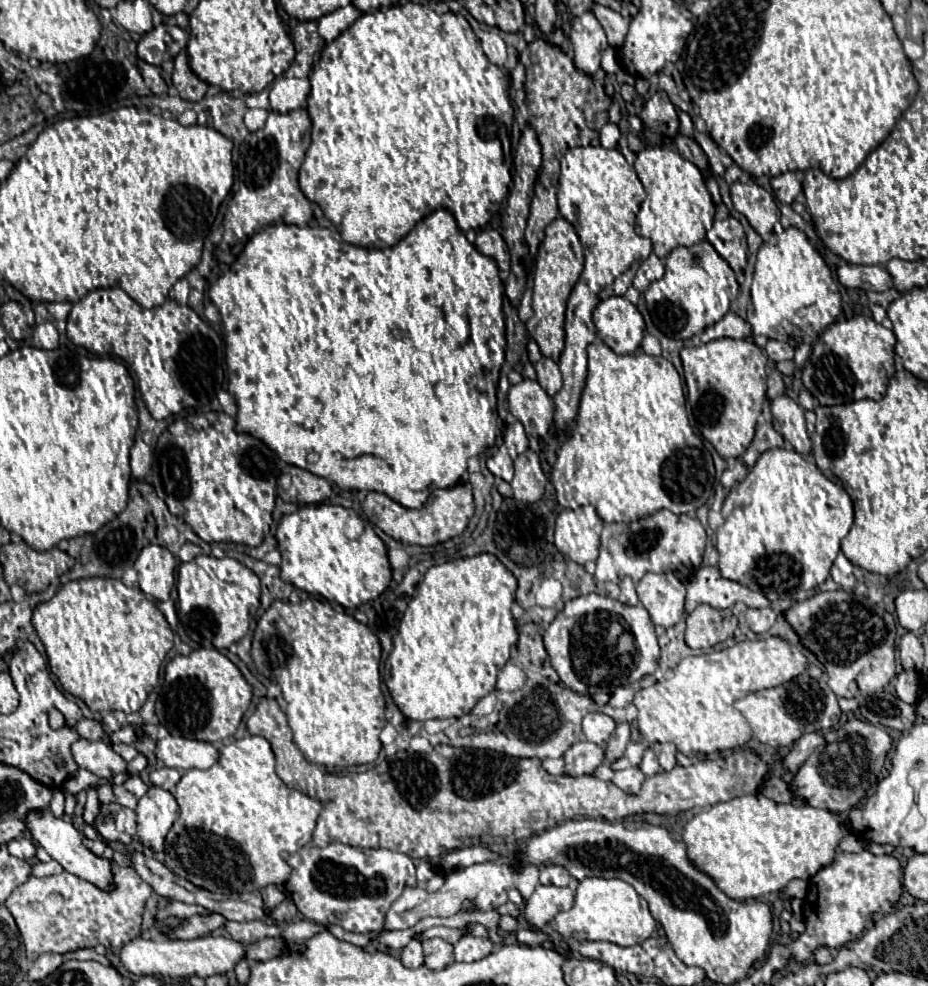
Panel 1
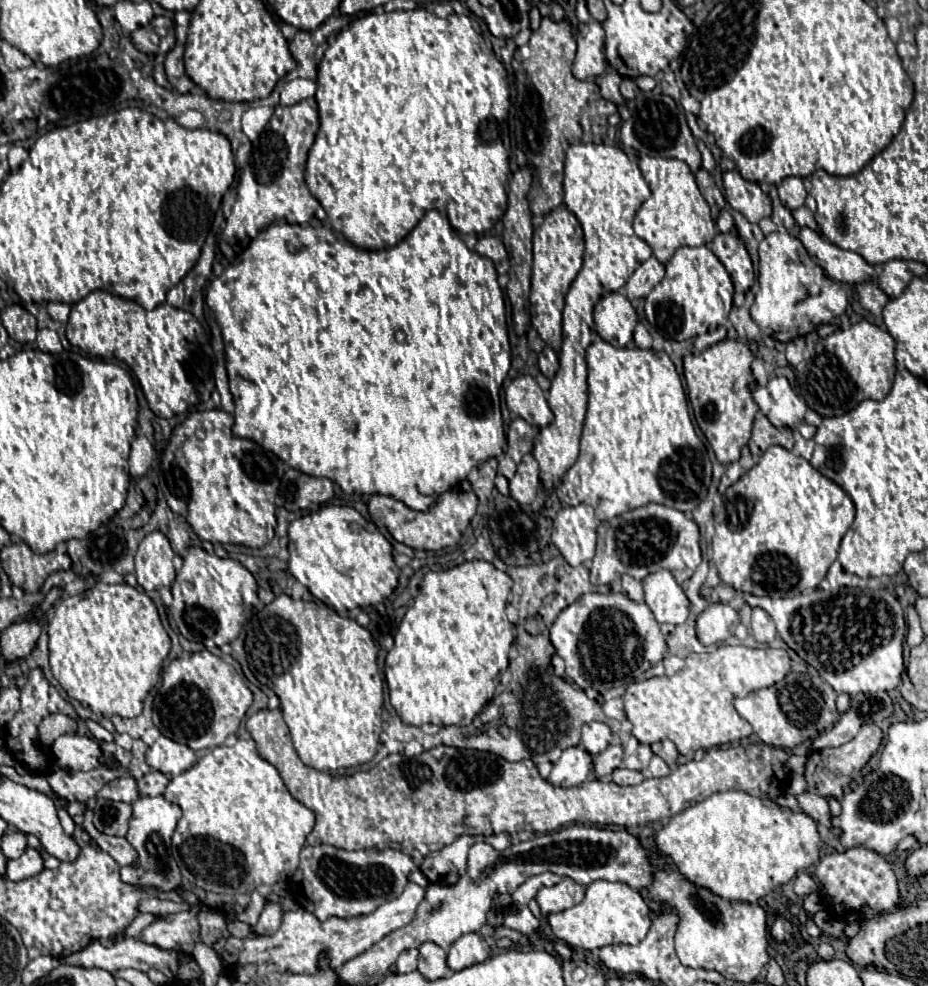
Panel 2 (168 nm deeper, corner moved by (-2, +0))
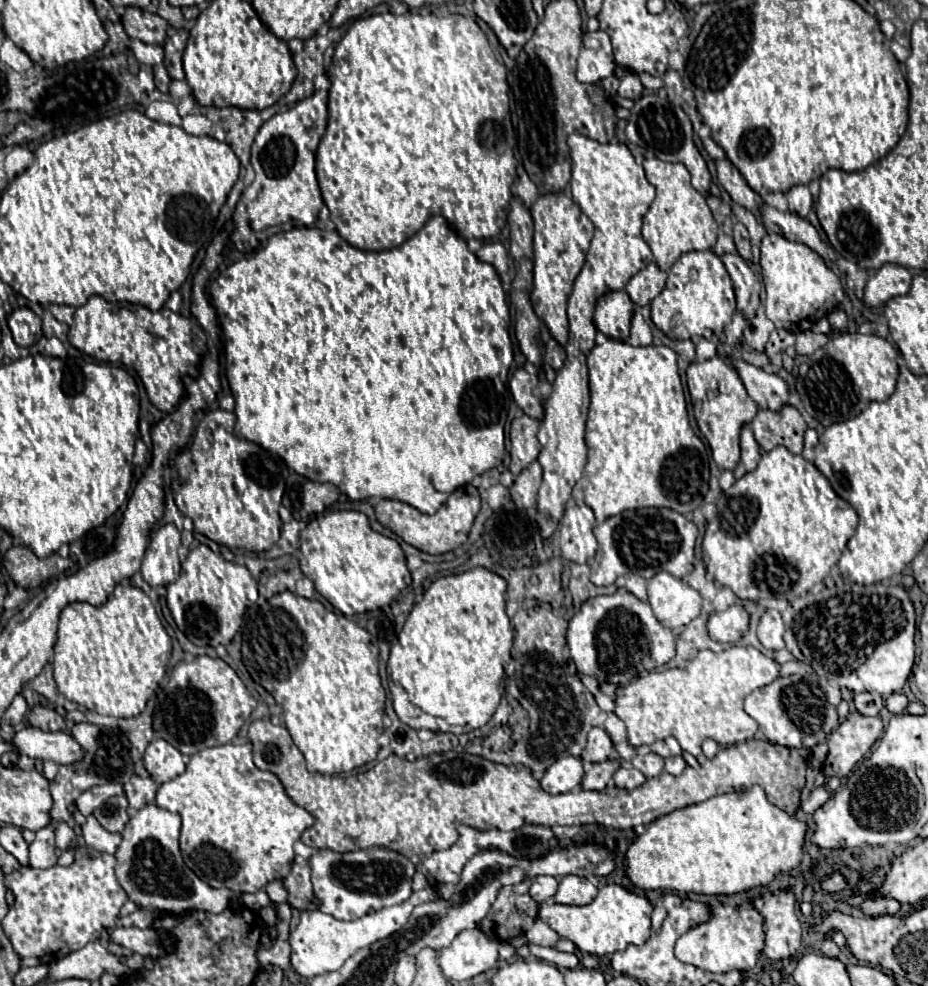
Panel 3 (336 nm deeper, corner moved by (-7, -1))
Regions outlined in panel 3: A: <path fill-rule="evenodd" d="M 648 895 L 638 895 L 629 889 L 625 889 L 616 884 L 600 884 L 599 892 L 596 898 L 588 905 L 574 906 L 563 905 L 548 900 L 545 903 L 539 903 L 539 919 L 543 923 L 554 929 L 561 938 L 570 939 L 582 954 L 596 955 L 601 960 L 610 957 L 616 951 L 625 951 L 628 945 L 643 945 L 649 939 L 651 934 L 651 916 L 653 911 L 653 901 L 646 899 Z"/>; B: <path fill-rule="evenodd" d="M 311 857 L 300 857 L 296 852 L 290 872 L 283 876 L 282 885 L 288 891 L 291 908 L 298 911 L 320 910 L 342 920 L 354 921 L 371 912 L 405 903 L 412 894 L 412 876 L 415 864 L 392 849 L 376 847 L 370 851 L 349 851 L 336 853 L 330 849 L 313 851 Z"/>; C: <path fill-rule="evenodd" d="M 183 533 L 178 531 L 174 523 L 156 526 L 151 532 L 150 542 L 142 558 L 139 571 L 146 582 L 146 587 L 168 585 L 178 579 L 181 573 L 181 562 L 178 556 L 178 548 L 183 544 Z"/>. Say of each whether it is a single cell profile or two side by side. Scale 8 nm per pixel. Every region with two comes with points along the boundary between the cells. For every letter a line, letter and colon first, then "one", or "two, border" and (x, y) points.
A: one
B: two, border (308, 857), (310, 881), (313, 893), (320, 903), (319, 909)
C: one

